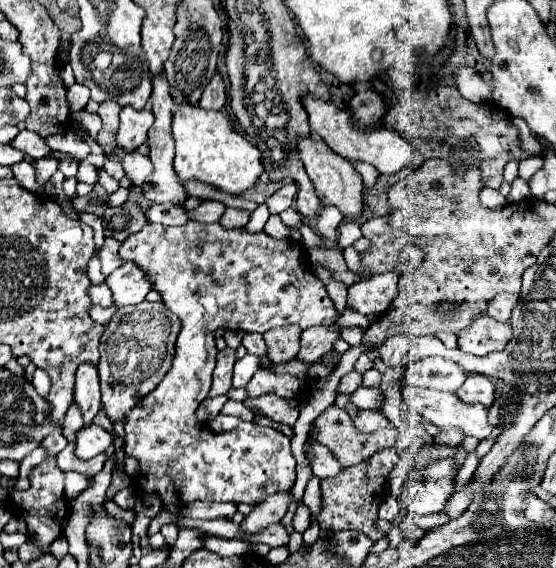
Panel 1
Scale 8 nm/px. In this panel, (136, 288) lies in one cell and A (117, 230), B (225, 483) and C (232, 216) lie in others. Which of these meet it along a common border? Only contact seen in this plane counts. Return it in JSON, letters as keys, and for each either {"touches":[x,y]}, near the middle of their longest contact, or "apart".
{"A":"apart","B":{"touches":[142,270]},"C":"apart"}

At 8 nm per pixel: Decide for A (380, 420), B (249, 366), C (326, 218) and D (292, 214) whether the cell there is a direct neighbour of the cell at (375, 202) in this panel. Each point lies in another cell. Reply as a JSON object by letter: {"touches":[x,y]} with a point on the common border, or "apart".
{"A":"apart","B":"apart","C":"apart","D":"apart"}

